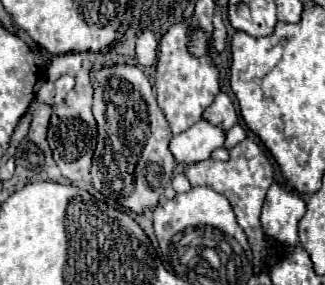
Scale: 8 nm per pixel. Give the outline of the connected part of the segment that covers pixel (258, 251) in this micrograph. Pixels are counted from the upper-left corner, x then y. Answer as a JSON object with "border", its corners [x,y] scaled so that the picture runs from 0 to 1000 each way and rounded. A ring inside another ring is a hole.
{"border":[[[757,488],[732,516],[720,516],[708,530],[708,565],[603,572],[591,586],[572,586],[566,607],[572,607],[572,621],[585,628],[591,649],[640,649],[640,656],[677,670],[683,684],[695,684],[708,698],[708,712],[714,712],[714,726],[726,740],[732,782],[757,811],[763,846],[775,853],[782,930],[788,937],[812,937],[806,909],[825,888],[825,853],[818,853],[812,811],[800,796],[800,733],[812,719],[818,670],[837,649],[837,579],[831,579],[825,551],[806,537],[806,523],[775,488]]]}

